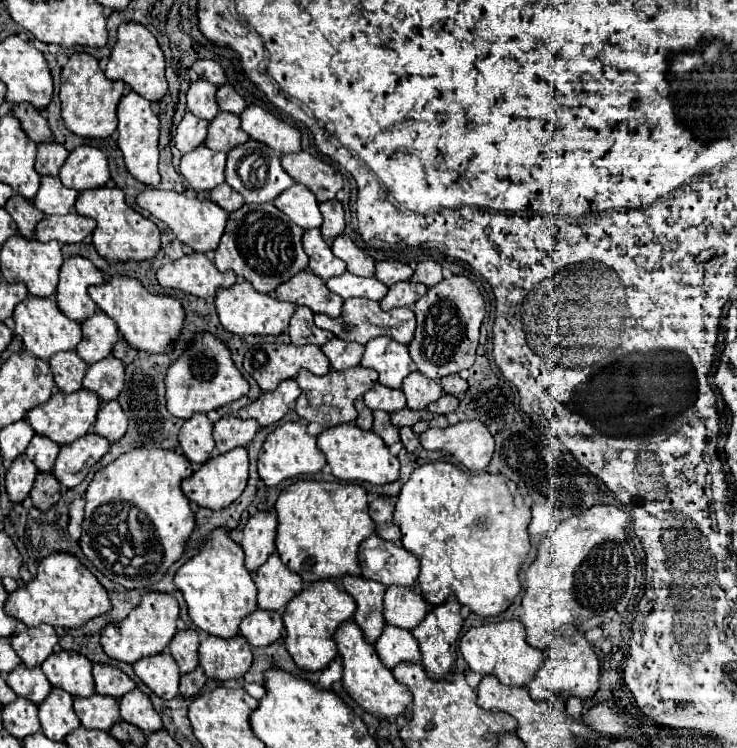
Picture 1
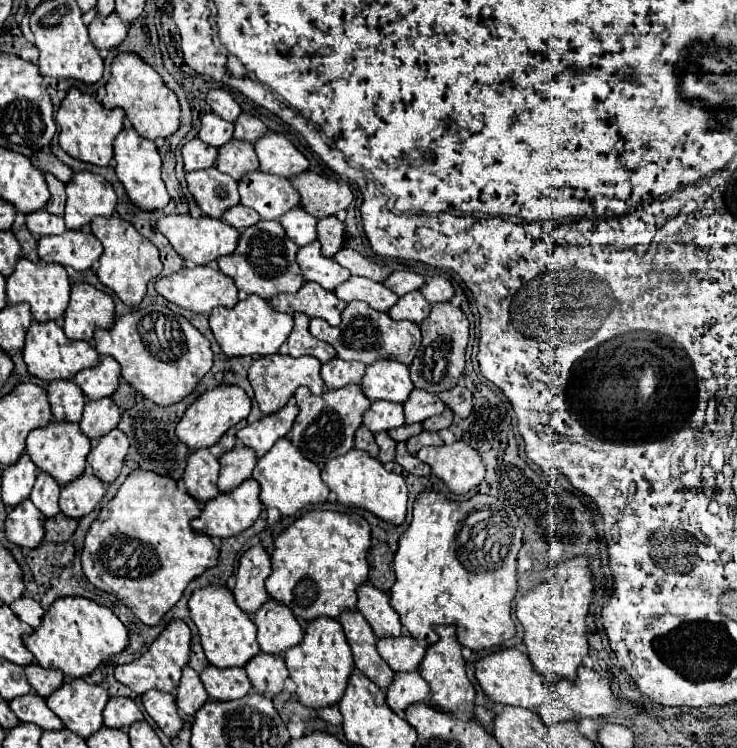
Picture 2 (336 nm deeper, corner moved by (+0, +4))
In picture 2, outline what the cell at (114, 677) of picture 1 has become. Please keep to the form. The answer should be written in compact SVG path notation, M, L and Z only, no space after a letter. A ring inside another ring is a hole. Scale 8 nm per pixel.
M111 697L103 709L103 723L107 727L117 727L127 731L131 723L141 719L143 719L143 713L129 697Z

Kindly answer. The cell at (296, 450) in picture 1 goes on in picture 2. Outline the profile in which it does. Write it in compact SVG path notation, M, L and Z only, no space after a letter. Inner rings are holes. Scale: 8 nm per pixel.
M281 437L263 457L257 459L253 469L253 479L261 485L261 501L265 507L277 507L281 515L295 515L295 511L323 503L329 495L329 487L321 481L319 467L309 461L299 447L295 447L287 437Z

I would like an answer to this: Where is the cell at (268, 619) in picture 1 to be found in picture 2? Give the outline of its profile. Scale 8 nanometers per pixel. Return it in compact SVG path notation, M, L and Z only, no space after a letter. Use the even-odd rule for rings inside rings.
M257 653L247 665L245 671L251 679L251 683L259 689L263 695L277 695L283 689L283 681L289 675L287 665L281 655L271 655L271 653Z

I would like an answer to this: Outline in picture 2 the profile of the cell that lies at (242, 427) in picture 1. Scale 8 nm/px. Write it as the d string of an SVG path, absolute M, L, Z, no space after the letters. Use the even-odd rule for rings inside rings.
M233 447L231 451L223 453L219 463L219 491L231 491L231 487L237 487L237 483L251 477L251 471L255 467L257 455L255 451L249 451L249 447Z

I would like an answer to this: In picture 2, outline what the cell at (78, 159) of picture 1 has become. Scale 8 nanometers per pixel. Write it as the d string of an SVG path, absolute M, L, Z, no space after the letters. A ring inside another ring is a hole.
M79 171L65 185L67 205L65 205L65 225L67 229L83 229L93 217L111 217L115 211L117 195L111 183L101 181L97 175Z

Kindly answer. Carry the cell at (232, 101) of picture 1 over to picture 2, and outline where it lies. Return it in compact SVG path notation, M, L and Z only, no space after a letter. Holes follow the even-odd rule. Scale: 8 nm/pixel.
M241 113L237 123L235 123L233 137L235 139L245 139L249 143L255 143L265 131L267 131L267 127L265 127L265 123L261 119L253 117L251 113Z

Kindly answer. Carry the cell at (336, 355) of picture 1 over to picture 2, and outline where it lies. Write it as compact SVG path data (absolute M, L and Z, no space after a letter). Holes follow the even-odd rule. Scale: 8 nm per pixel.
M339 357L327 361L323 367L321 367L321 377L325 381L325 385L329 389L337 389L337 387L343 387L343 385L349 385L349 383L361 383L361 377L365 373L365 363L359 363L359 361L343 361Z

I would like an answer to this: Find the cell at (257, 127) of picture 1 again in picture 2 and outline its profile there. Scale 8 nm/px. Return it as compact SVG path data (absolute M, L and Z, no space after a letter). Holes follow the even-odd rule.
M267 131L253 145L259 157L259 169L273 175L283 175L285 179L307 171L309 161L297 151L297 147L281 133Z

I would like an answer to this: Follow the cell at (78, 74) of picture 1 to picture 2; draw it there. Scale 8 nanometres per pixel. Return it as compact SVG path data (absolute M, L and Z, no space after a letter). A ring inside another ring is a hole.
M71 87L67 91L67 97L61 101L61 107L55 117L59 125L59 145L63 151L87 163L109 165L113 157L113 141L117 133L123 129L123 109L105 109L93 95L83 93L77 87Z

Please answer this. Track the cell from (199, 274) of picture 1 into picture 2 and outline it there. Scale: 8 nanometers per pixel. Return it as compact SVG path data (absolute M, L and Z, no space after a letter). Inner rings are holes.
M199 265L199 267L193 267L193 269L183 267L177 273L171 273L167 277L157 279L155 289L167 301L173 301L179 307L185 307L185 309L191 309L191 311L203 313L203 315L209 315L213 307L221 307L221 305L223 307L233 307L237 303L235 281L229 275L225 275L219 269L213 269L209 265Z

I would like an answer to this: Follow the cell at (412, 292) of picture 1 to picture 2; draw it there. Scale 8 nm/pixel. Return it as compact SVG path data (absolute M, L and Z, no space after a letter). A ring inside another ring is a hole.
M409 291L407 295L399 297L399 301L389 309L389 315L397 321L407 319L413 323L421 323L431 313L429 301L419 291Z

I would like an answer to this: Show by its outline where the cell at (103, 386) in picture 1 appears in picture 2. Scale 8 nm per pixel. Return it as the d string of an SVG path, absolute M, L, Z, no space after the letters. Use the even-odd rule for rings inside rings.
M101 397L97 401L85 403L83 419L79 425L81 431L93 439L115 429L119 419L121 419L121 409L117 407L117 403L111 397Z

